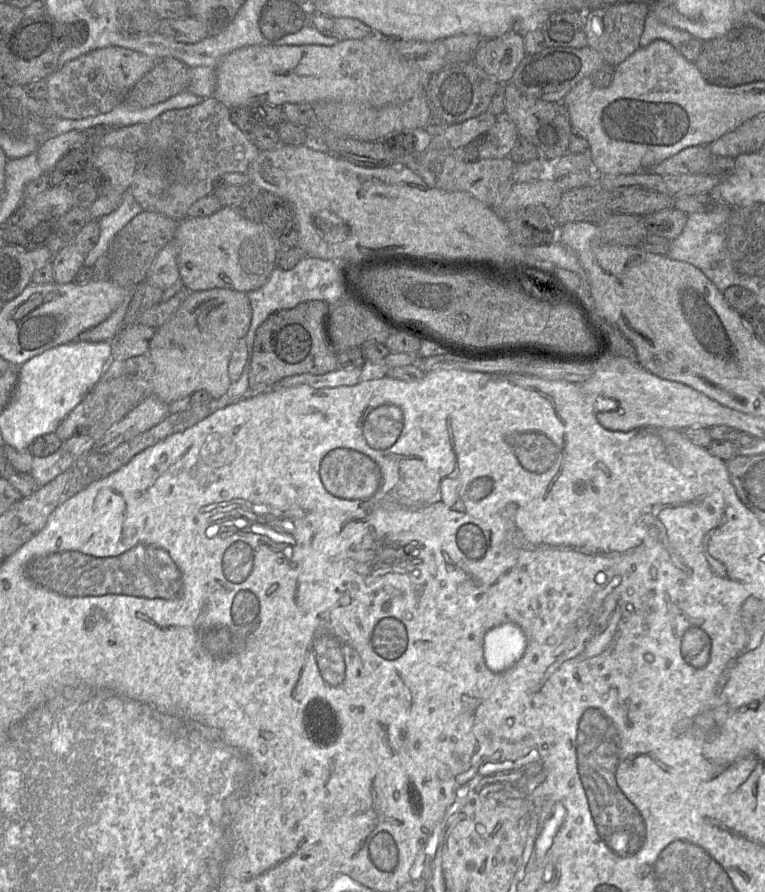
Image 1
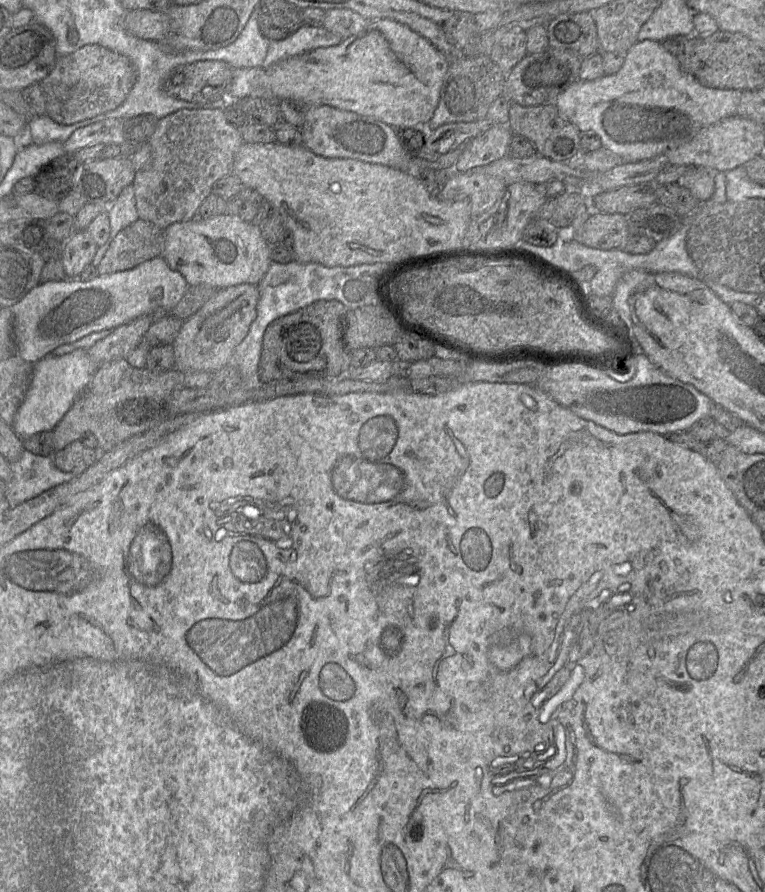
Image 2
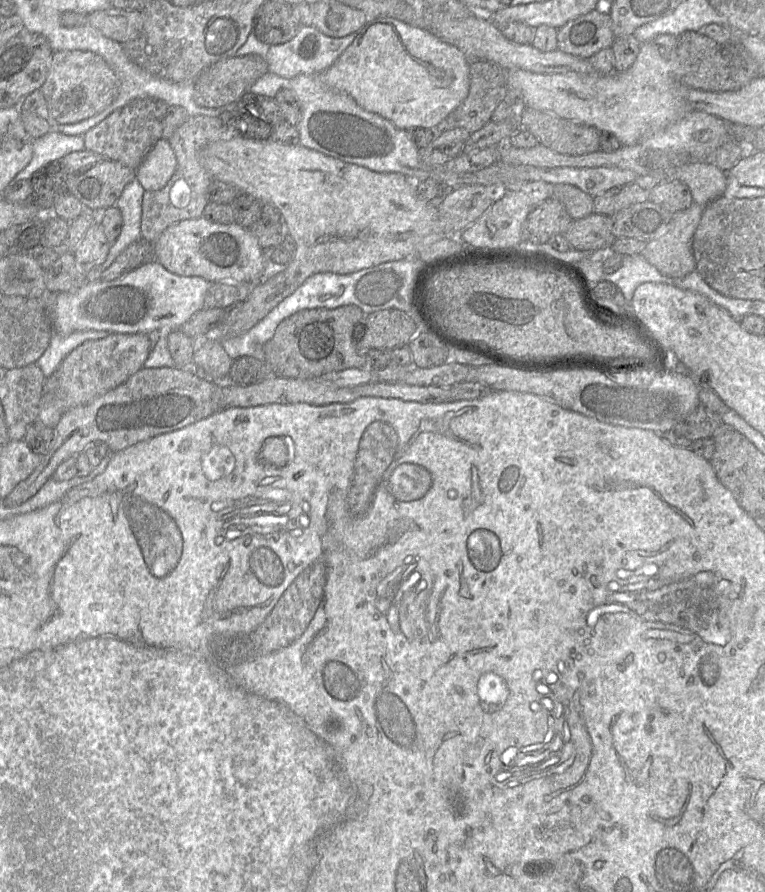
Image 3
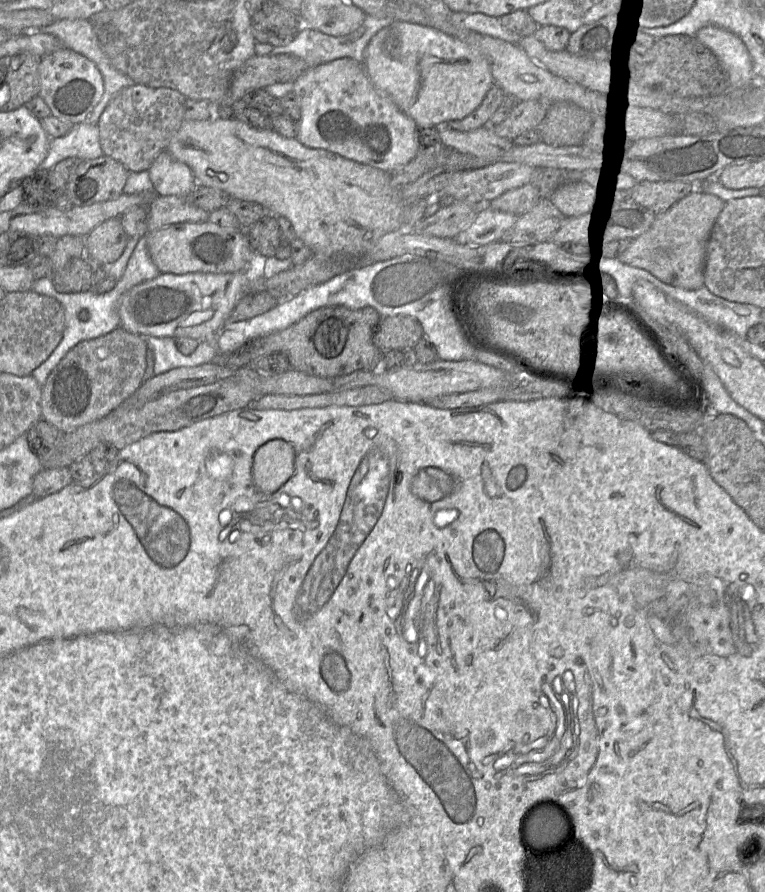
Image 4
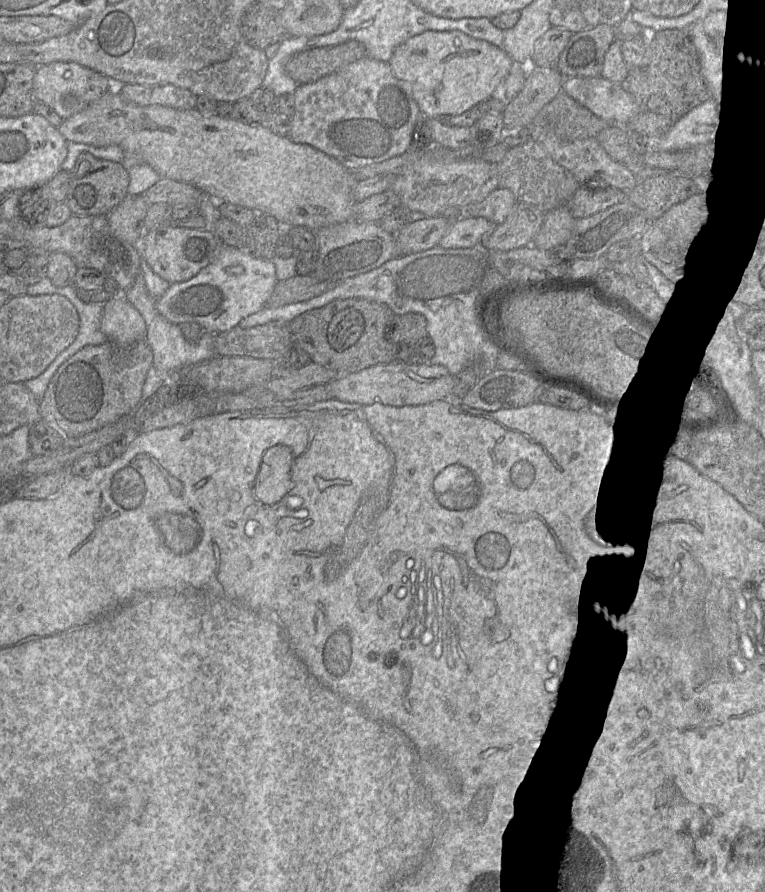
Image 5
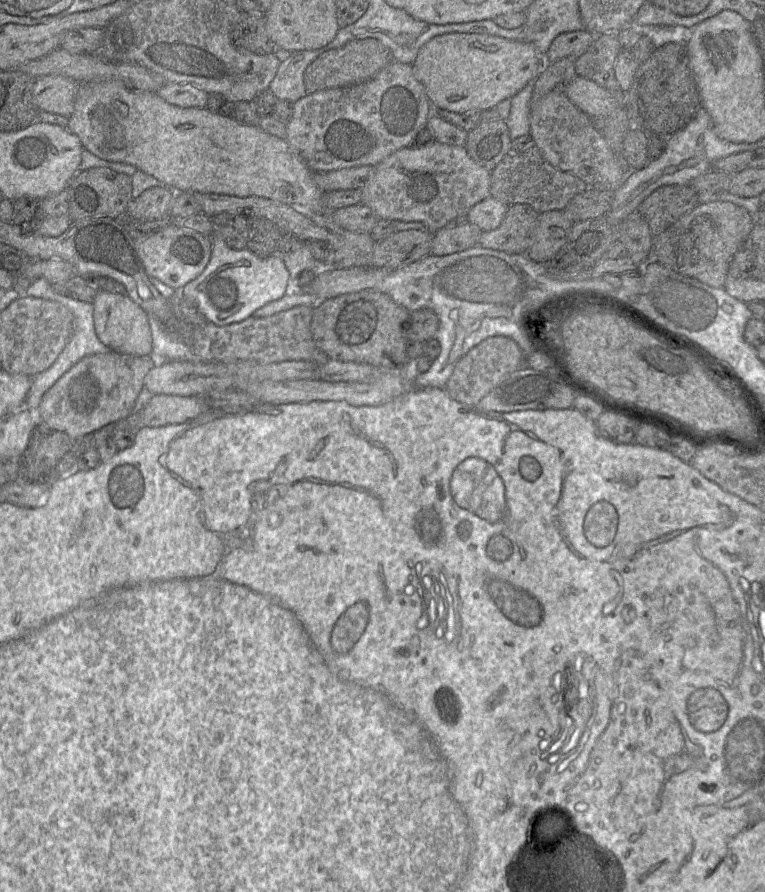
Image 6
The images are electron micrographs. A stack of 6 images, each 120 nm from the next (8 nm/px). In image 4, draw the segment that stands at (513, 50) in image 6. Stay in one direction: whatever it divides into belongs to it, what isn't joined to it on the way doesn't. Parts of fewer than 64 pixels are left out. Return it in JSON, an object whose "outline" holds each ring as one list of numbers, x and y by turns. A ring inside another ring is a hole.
{"outline":[[402,20,393,21,371,38,362,64,373,85,388,95,419,128,439,129,450,120,464,118,480,105,495,83,488,60,478,50,436,28]]}

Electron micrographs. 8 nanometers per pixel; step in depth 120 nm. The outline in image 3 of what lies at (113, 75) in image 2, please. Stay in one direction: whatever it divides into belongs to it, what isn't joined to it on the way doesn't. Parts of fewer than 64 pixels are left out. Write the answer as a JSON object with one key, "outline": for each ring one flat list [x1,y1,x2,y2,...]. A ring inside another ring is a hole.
{"outline":[[55,51,47,78,40,88,47,102,49,119,56,124,72,124,90,118,116,98,119,80,107,63,90,51]]}

